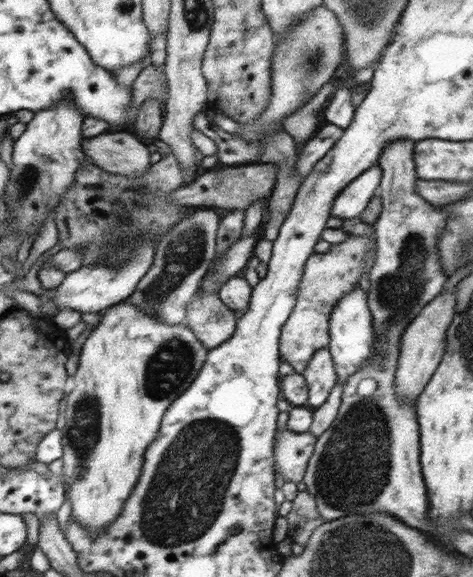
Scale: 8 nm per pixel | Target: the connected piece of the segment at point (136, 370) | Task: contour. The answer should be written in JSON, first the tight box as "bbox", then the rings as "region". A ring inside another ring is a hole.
{"bbox":[61,298,208,534],"region":[[[130,298],[106,308],[100,320],[81,348],[79,365],[73,378],[75,384],[66,398],[66,426],[61,430],[62,480],[67,485],[65,498],[72,504],[71,518],[84,530],[96,534],[118,519],[124,502],[136,489],[144,454],[160,433],[164,414],[172,401],[194,382],[208,354],[208,348],[186,322],[164,324],[156,316],[148,316],[134,306]]]}

